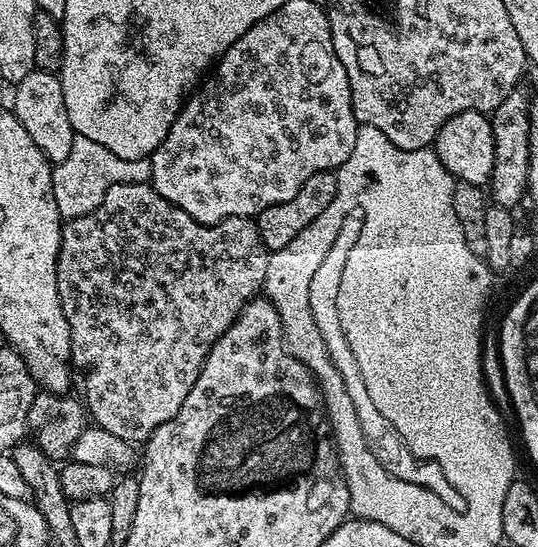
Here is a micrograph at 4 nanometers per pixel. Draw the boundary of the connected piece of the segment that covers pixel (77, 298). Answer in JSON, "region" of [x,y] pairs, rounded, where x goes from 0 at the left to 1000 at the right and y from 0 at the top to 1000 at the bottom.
{"region":[[[279,335],[208,338],[208,346],[193,353],[193,367],[186,367],[186,375],[171,382],[171,389],[121,402],[108,457],[108,534],[119,580],[130,596],[130,654],[136,669],[143,676],[147,671],[154,689],[160,691],[156,742],[165,764],[180,779],[201,784],[208,799],[223,799],[243,814],[270,812],[279,795],[290,792],[297,777],[305,777],[305,770],[320,770],[320,762],[335,755],[342,726],[349,726],[357,704],[364,704],[364,689],[372,689],[372,675],[394,631],[401,631],[401,623],[426,601],[431,587],[439,587],[457,552],[474,545],[493,527],[500,475],[502,461],[487,446],[478,406],[470,399],[431,397],[407,408],[368,408],[357,397],[349,397],[342,382],[297,360],[297,353],[290,353]]]}

